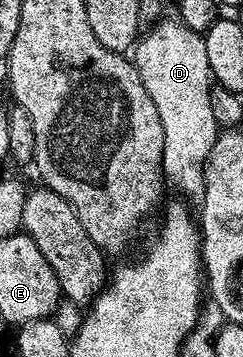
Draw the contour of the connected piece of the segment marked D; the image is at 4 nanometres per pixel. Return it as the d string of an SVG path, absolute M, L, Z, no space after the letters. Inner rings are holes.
M160 19L150 26L151 29L142 34L133 46L133 60L141 75L141 83L145 83L145 91L149 91L149 99L153 99L153 107L157 107L157 115L161 115L161 131L165 135L163 144L163 175L184 193L184 198L192 197L195 203L202 202L205 195L205 175L203 167L209 159L209 151L213 151L213 143L220 135L220 128L213 119L211 91L213 78L209 67L209 55L205 55L205 43L200 34L187 29L182 21Z

